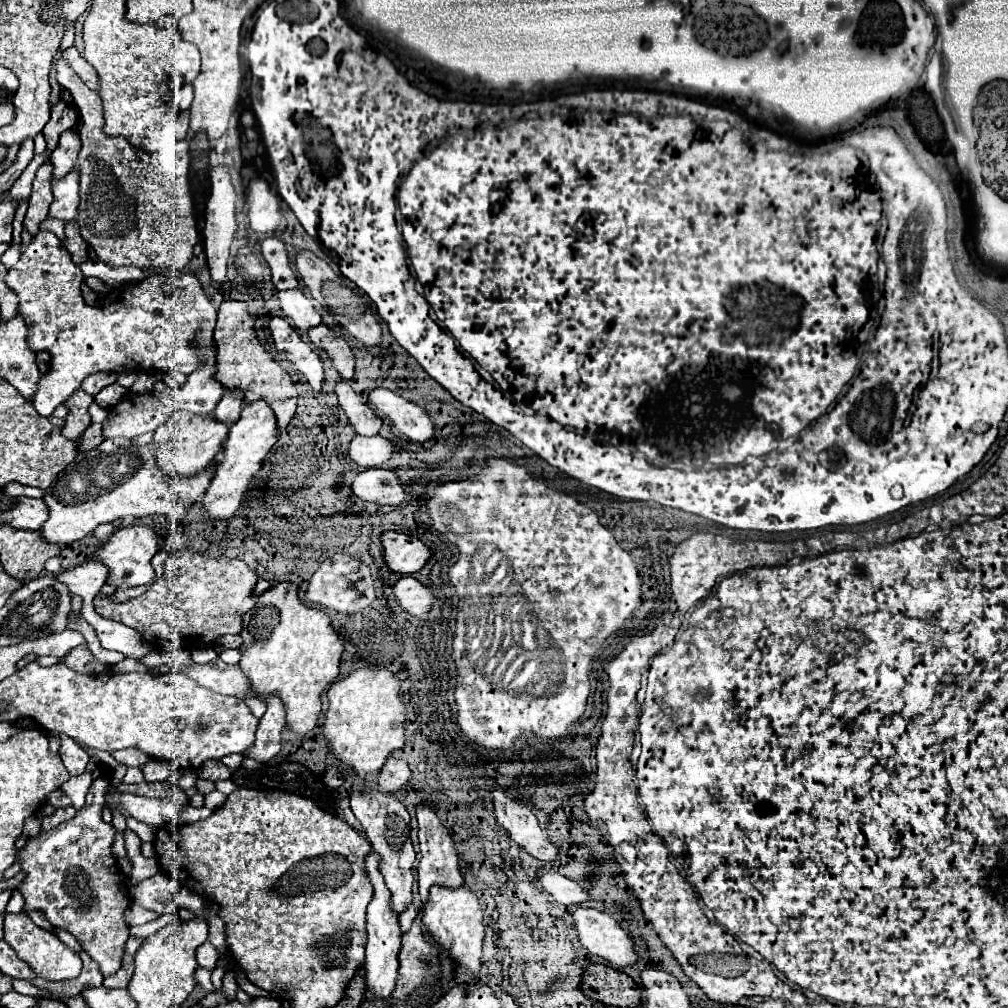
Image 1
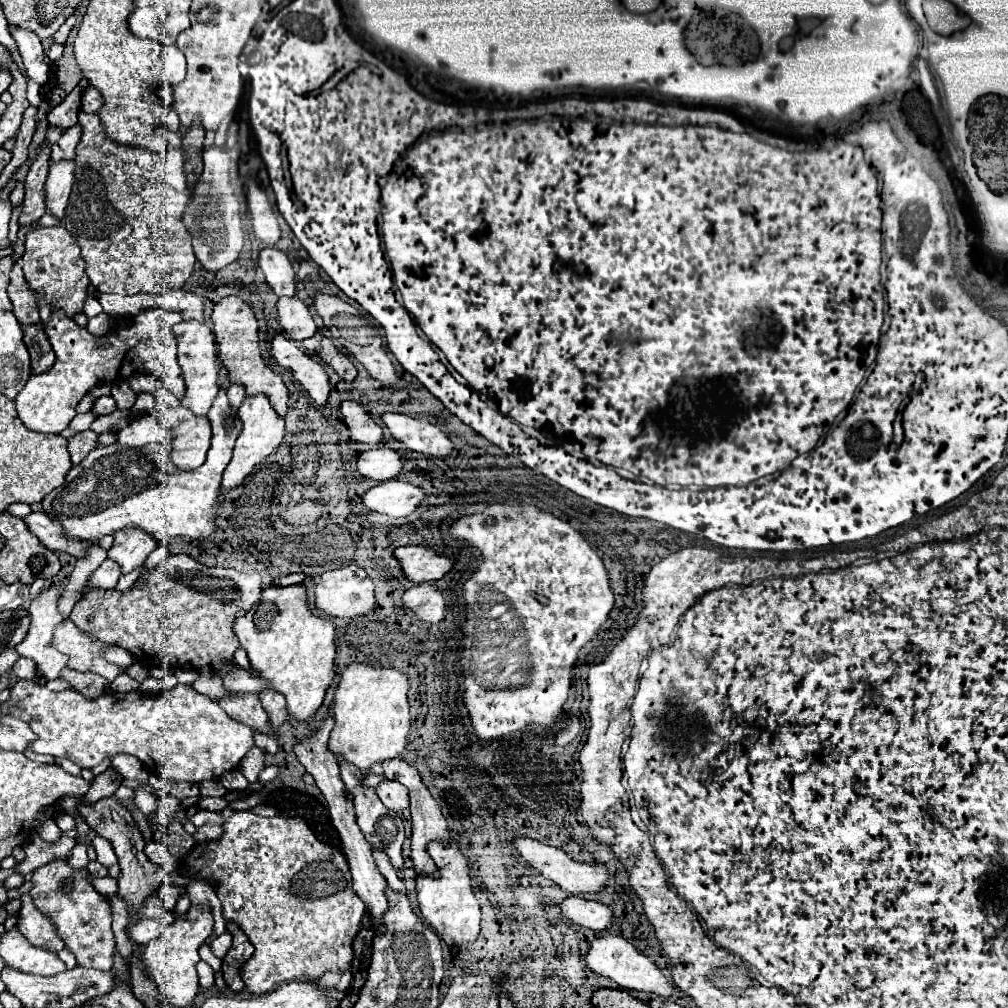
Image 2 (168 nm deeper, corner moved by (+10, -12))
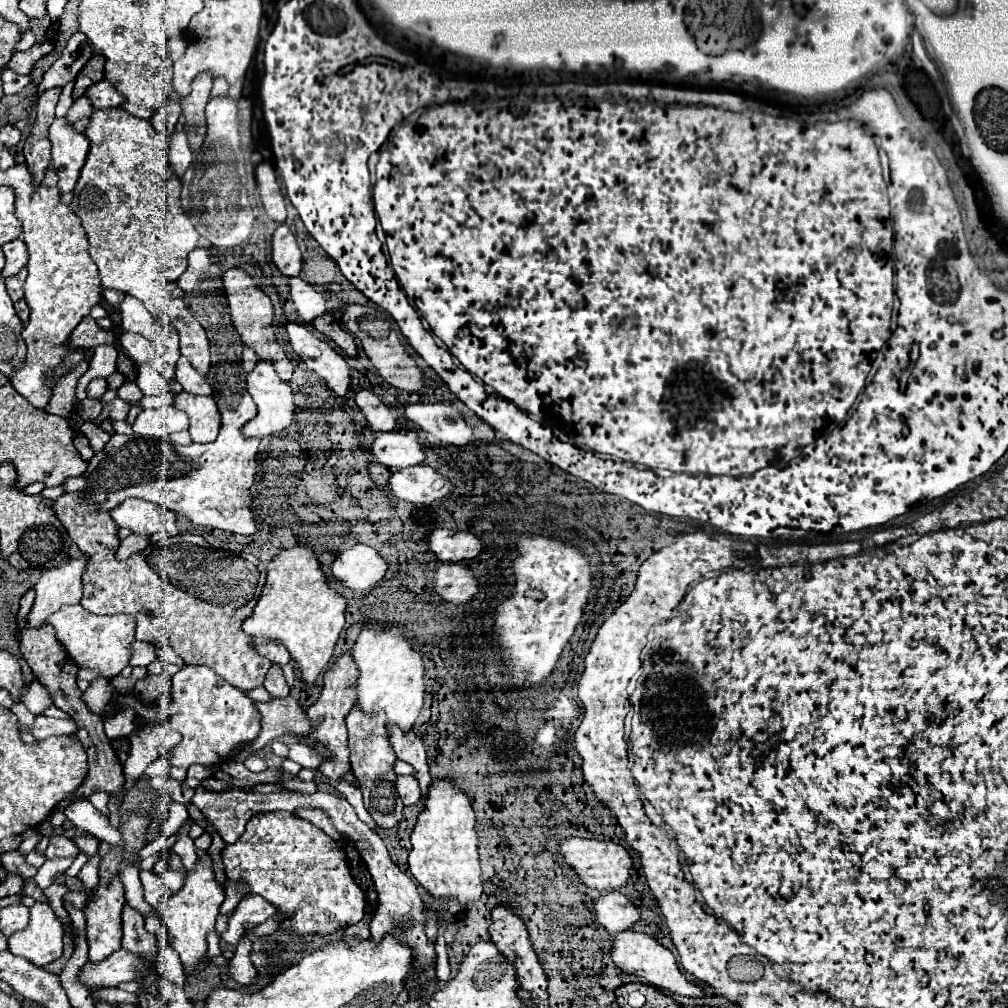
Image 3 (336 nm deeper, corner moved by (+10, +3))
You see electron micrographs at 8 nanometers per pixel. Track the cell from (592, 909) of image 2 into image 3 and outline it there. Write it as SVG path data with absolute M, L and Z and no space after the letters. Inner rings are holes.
M609 891L595 901L597 921L611 933L617 935L621 931L631 929L639 919L639 909L629 901L629 897L621 895L619 891Z

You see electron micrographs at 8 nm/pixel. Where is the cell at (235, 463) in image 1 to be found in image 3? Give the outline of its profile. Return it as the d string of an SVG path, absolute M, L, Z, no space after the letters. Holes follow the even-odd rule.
M261 359L255 369L247 375L247 389L253 397L253 401L257 403L259 407L259 413L253 421L249 421L249 425L245 425L243 433L247 437L267 437L269 433L277 433L277 431L283 431L285 427L291 425L291 419L293 419L293 413L295 413L295 403L293 403L293 389L287 381L283 381L275 369L273 369L273 363L271 361L265 361Z

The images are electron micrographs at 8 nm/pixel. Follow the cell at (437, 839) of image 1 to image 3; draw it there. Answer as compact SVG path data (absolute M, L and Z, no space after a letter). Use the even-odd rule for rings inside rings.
M399 727L391 729L391 745L397 753L397 757L401 761L407 761L409 765L413 765L415 769L415 779L421 785L421 791L425 795L425 789L429 789L429 785L433 783L431 775L429 775L429 767L427 767L427 753L425 753L425 745L423 741L415 735L413 729L409 731L401 731Z

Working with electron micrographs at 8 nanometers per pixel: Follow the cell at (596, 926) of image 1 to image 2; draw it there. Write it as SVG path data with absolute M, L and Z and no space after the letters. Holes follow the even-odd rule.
M599 936L593 938L589 942L589 950L585 954L585 962L587 966L605 978L611 978L615 984L619 984L625 990L645 990L645 992L655 992L661 998L671 998L673 994L673 986L671 982L661 974L661 970L655 966L653 960L649 960L647 956L643 956L639 950L633 948L633 944L629 944L625 938L621 936Z

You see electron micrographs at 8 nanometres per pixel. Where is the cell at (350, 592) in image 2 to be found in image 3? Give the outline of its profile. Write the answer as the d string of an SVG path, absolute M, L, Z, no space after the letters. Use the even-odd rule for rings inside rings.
M353 545L335 559L331 571L341 587L363 591L381 581L381 565L387 565L387 561L373 547Z

